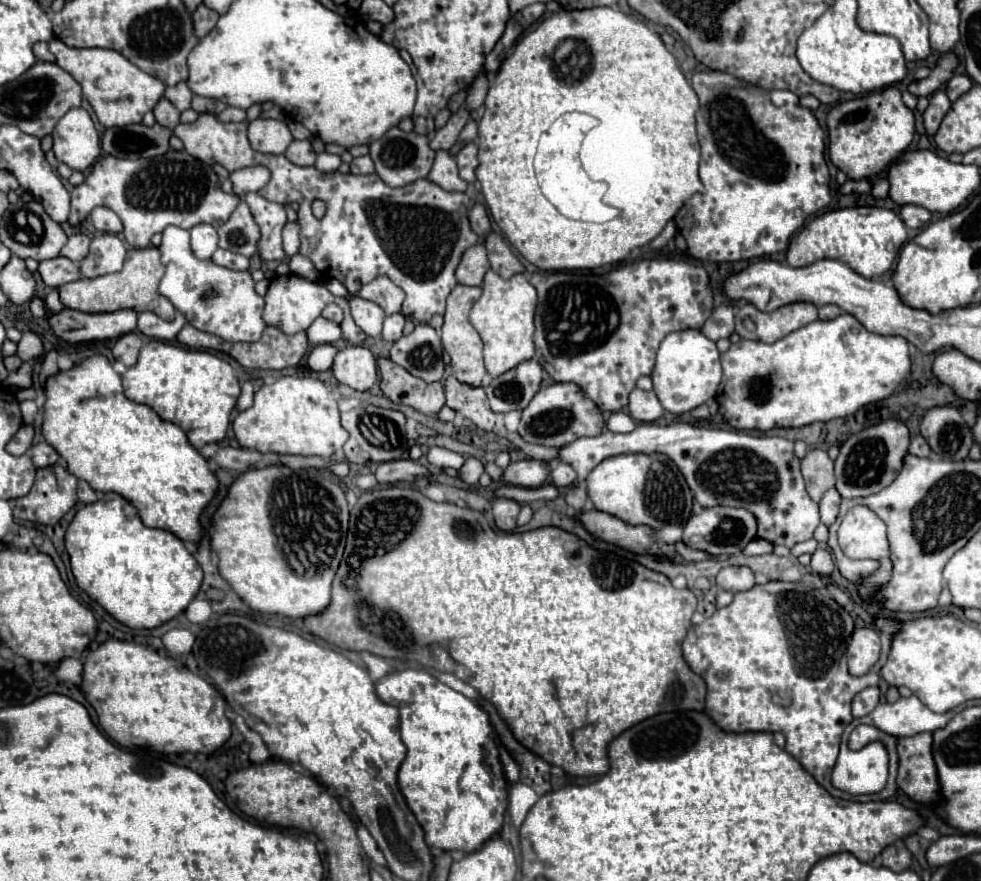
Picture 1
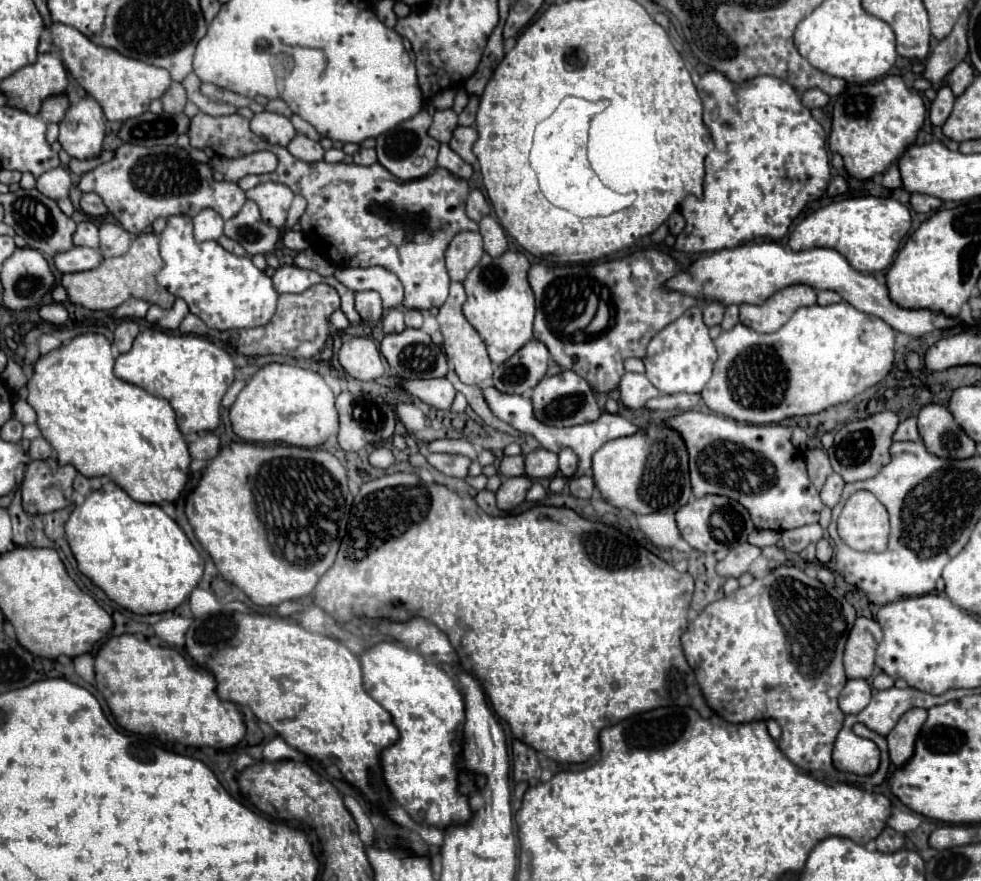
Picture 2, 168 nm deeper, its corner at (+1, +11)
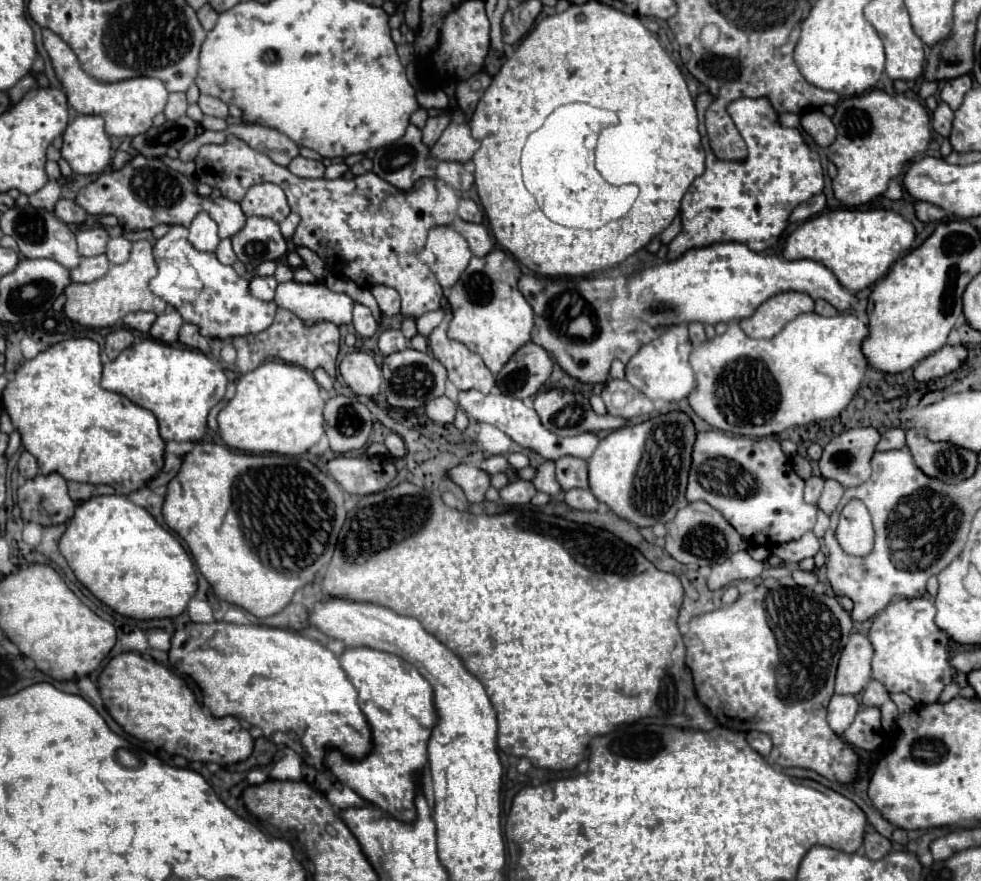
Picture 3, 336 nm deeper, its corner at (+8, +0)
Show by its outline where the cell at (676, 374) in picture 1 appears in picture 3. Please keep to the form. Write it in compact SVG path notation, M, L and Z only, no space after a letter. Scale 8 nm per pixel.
M674 325L658 339L644 345L626 365L626 381L638 387L648 399L656 401L682 401L696 389L696 373L688 361L692 353L692 343L688 337L688 325Z

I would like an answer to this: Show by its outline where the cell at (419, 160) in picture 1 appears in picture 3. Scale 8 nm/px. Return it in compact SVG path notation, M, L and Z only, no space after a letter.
M410 125L402 139L380 147L372 161L372 171L402 191L412 189L418 179L432 175L436 167L436 159L422 143L422 131L416 125Z

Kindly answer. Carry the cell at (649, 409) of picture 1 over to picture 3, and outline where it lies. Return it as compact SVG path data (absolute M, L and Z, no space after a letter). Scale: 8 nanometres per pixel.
M610 379L602 389L602 399L610 415L624 417L624 419L644 417L654 411L652 401L642 391L632 387L628 381Z

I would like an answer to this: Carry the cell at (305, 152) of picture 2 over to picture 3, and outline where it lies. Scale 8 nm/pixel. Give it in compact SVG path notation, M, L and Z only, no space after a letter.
M294 157L288 169L298 177L324 177L324 165L320 161L312 161L306 157Z

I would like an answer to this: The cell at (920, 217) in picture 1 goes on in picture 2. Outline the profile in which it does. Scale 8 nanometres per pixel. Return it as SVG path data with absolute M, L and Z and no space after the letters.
M911 194L911 206L915 212L933 212L937 208L941 208L941 200L937 200L935 196L925 196L925 194Z

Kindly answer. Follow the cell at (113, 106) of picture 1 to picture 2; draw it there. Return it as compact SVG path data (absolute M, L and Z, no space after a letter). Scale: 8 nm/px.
M51 24L51 40L59 48L61 60L71 72L71 76L87 90L91 98L101 104L107 120L111 122L125 122L133 116L141 116L149 110L149 104L153 100L165 94L171 84L171 76L165 68L157 68L147 62L121 56L111 48L97 46L71 26Z

